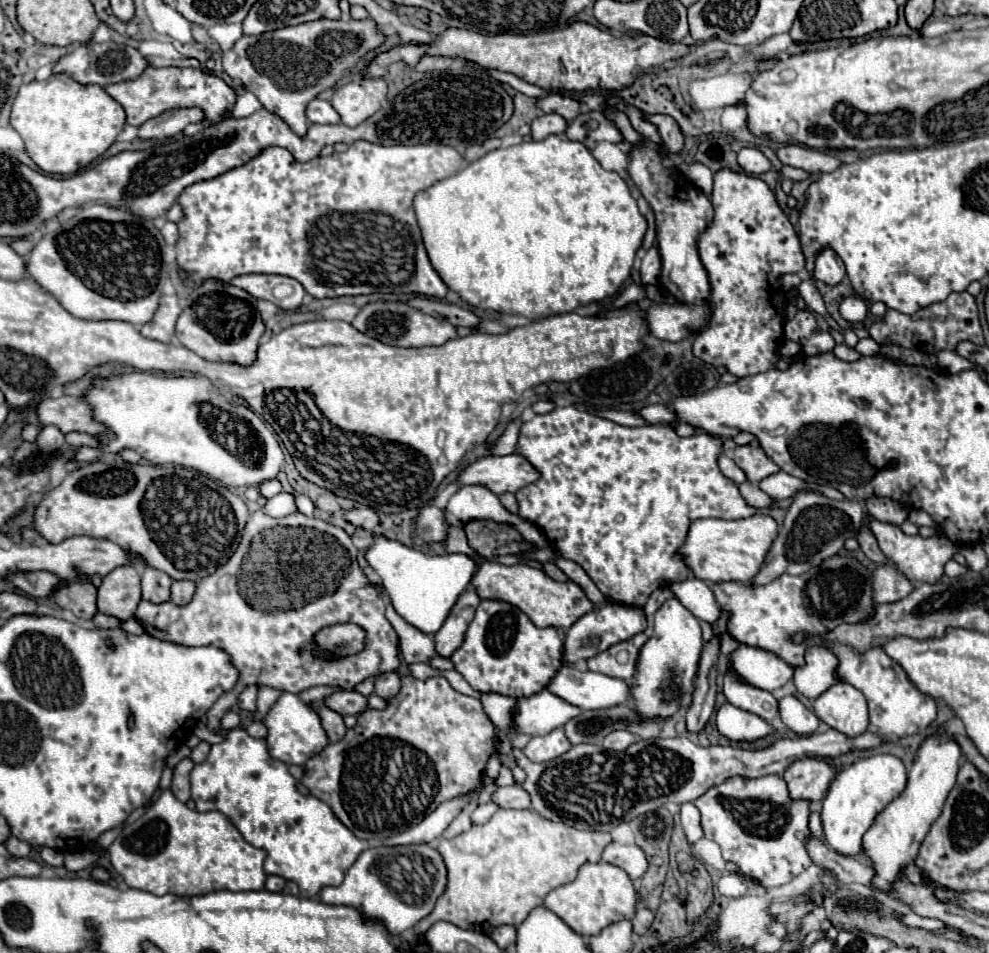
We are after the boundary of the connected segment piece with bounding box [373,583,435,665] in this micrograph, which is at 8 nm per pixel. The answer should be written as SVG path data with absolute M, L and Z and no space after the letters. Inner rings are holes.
M373 583L375 587L381 589L381 595L383 599L387 601L387 609L385 609L385 617L387 621L393 625L393 629L397 631L399 635L399 641L401 641L401 651L403 651L403 661L407 665L411 663L429 663L433 657L435 657L435 643L429 635L421 633L419 629L415 629L413 625L409 625L391 605L391 601L387 599L381 583Z

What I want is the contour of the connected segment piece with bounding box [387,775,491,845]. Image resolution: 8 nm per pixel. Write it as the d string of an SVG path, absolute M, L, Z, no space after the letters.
M485 775L481 785L475 791L469 791L465 795L457 795L449 801L443 801L433 813L429 813L419 825L393 835L391 839L387 839L387 845L411 845L411 843L429 843L441 837L441 833L447 829L447 825L467 807L467 803L471 799L477 799L479 791L485 787L485 783L489 783L491 779Z

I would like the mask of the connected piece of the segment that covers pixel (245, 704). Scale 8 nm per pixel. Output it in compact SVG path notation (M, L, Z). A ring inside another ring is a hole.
M251 685L251 687L247 687L241 695L239 695L239 707L241 709L245 709L245 711L255 711L257 709L257 705L255 705L255 701L257 701L257 685Z

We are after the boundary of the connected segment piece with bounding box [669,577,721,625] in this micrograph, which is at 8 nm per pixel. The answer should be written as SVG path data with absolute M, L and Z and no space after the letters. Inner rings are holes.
M689 577L685 581L671 583L669 589L697 619L703 619L709 625L713 625L719 619L721 611L719 611L719 605L715 603L715 595L709 583Z

